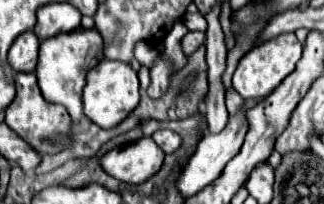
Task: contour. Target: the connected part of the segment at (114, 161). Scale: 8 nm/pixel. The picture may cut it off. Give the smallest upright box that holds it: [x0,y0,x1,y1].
[101,137,165,183]

